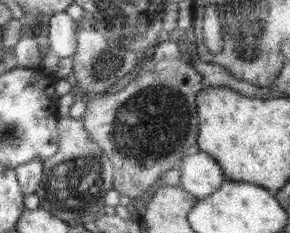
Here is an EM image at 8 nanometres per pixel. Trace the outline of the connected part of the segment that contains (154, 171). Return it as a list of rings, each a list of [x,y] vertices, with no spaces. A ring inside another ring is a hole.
[[[177,40],[158,43],[148,64],[139,66],[138,74],[117,93],[105,93],[88,100],[86,113],[81,116],[84,128],[109,158],[113,168],[112,187],[121,194],[136,198],[143,196],[151,184],[167,171],[176,167],[181,160],[195,150],[199,125],[197,123],[196,97],[202,89],[202,76],[191,70],[191,65],[183,59],[181,44]]]

